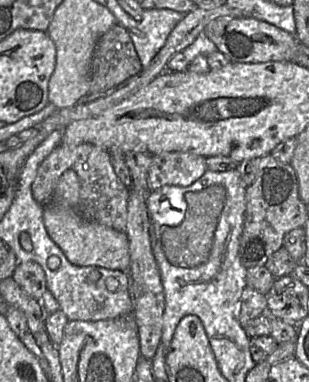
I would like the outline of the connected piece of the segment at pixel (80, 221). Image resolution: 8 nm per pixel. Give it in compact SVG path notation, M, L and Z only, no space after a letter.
M73 170L60 178L50 205L44 209L44 225L49 237L60 247L68 261L76 266L96 266L128 272L130 268L129 241L126 232L83 219L76 211L80 181Z

